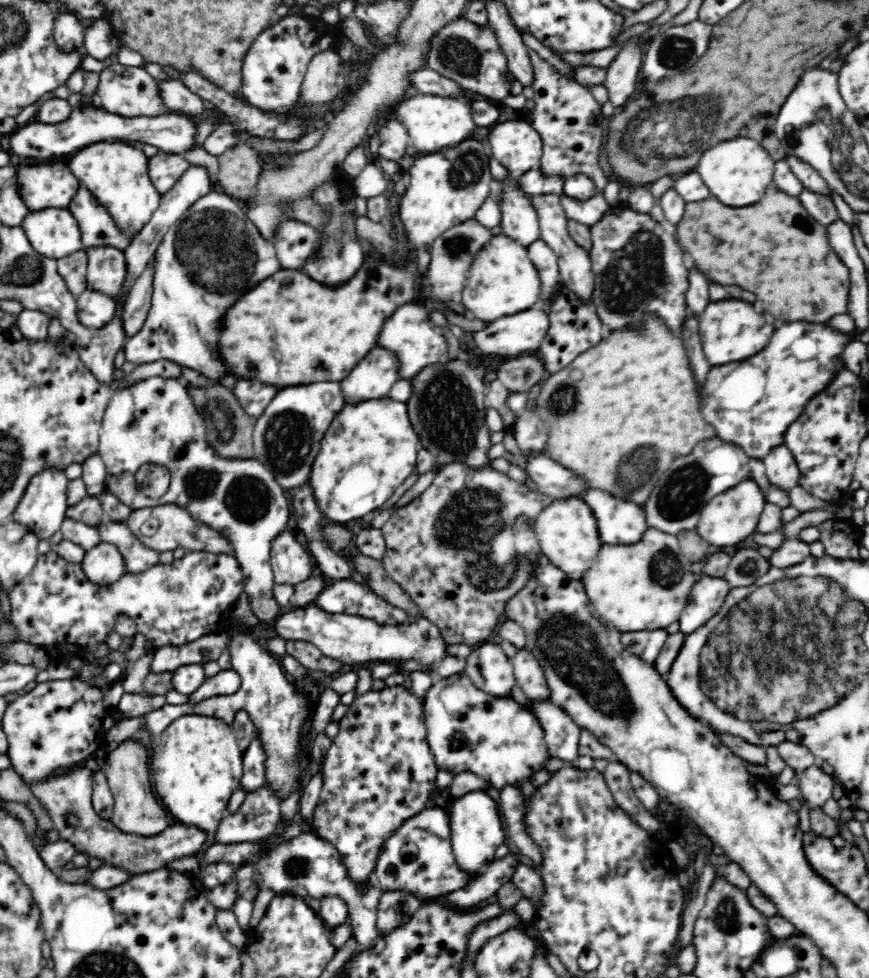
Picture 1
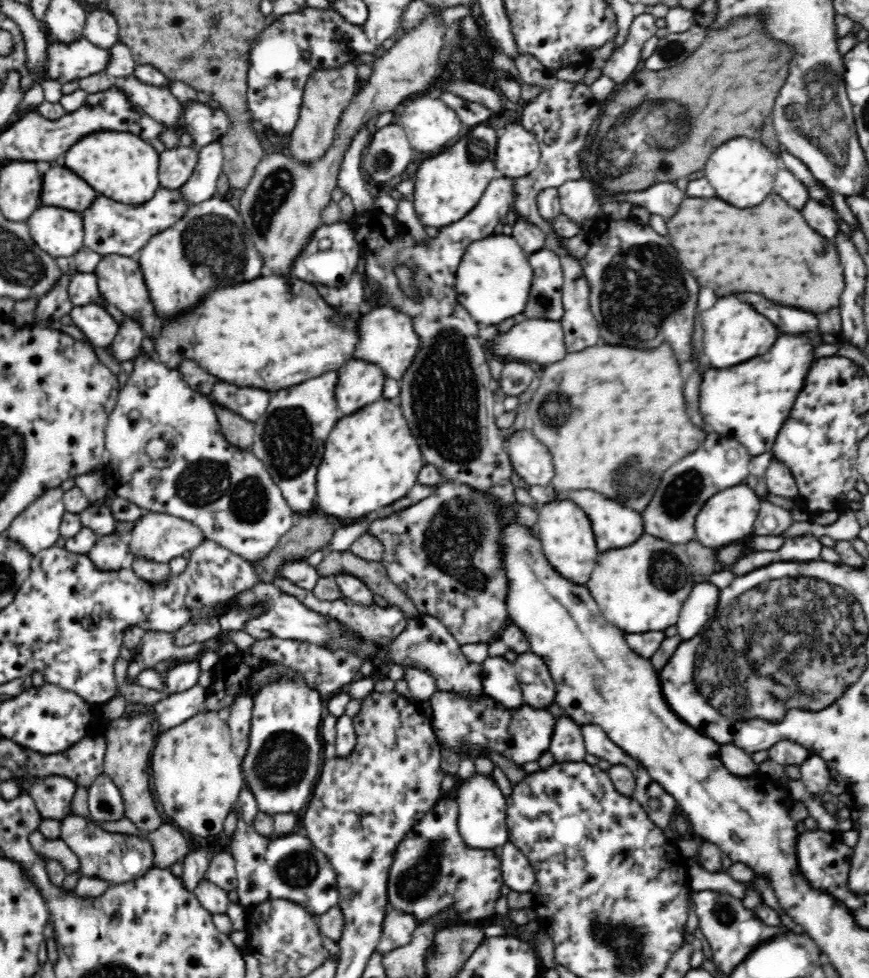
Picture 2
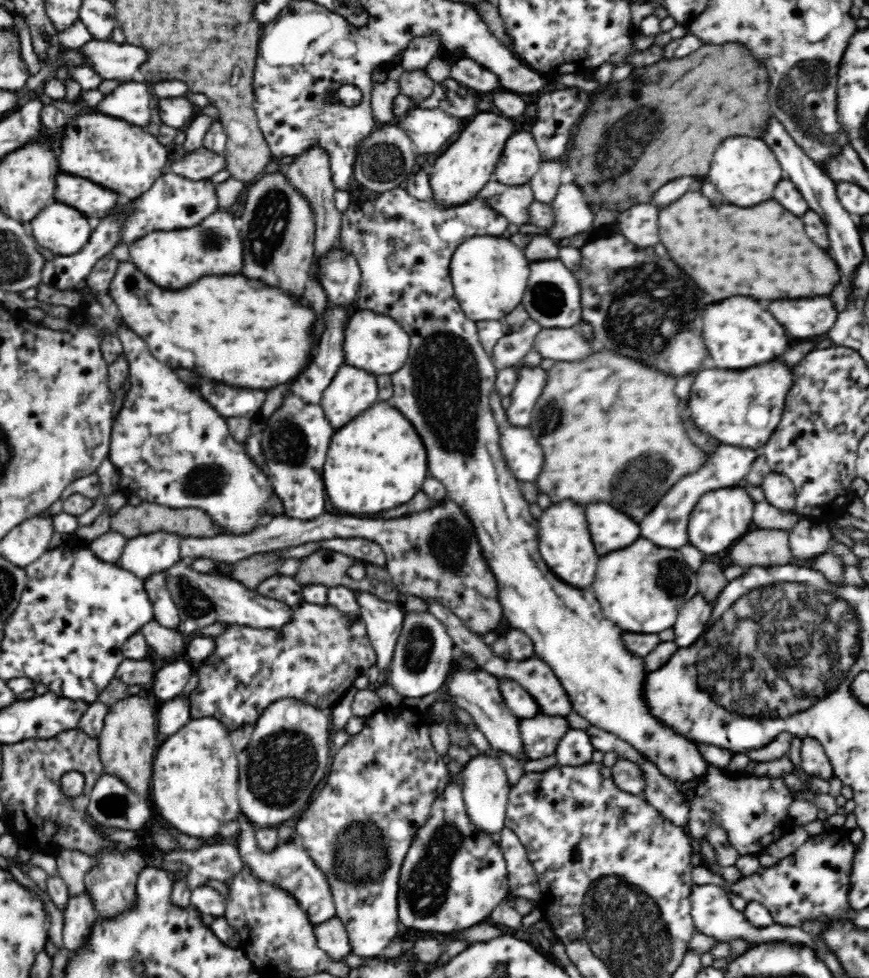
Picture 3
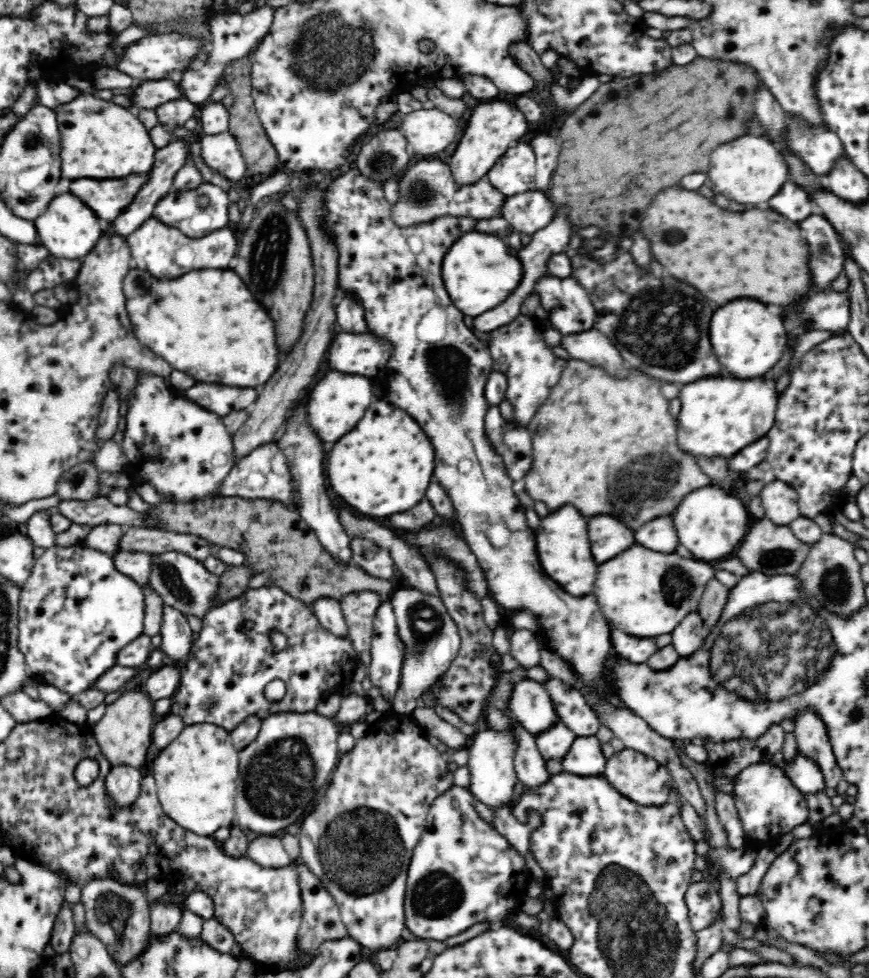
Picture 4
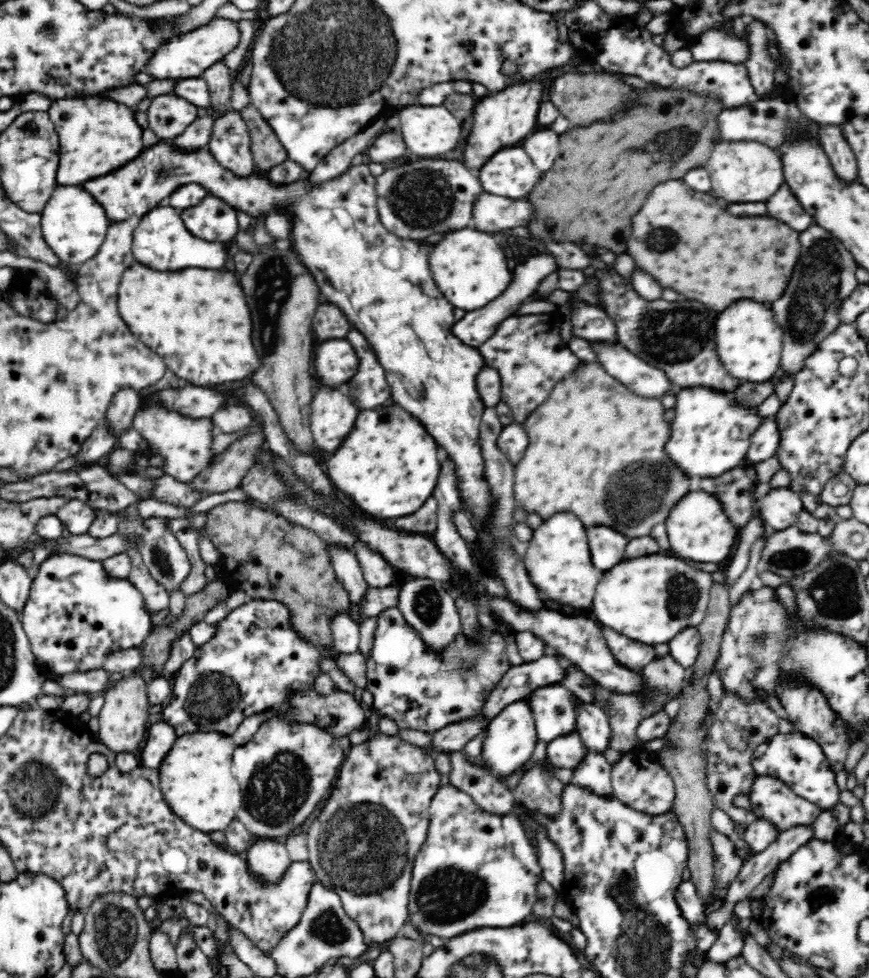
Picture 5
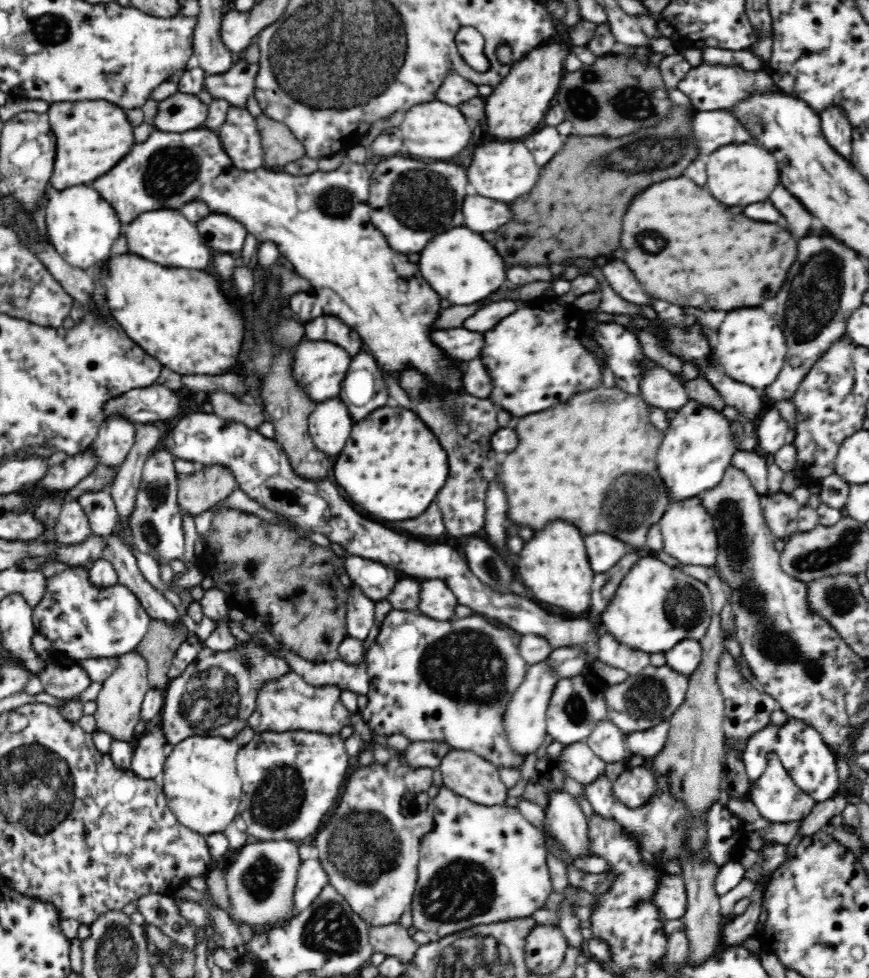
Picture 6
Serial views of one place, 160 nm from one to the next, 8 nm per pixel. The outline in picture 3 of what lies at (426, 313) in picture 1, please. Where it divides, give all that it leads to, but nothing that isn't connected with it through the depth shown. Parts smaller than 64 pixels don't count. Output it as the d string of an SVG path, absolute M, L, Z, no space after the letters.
M355 309L345 326L345 334L343 342L345 363L350 366L367 370L376 376L393 375L407 361L411 345L409 334L397 320L385 314L378 314L373 310Z

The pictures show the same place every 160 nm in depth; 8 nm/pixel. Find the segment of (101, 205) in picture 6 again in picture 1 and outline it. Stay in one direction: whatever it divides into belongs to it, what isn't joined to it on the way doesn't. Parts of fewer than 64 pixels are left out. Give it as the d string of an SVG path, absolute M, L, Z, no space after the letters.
M44 208L29 211L21 227L35 253L61 259L84 250L80 227L68 208Z

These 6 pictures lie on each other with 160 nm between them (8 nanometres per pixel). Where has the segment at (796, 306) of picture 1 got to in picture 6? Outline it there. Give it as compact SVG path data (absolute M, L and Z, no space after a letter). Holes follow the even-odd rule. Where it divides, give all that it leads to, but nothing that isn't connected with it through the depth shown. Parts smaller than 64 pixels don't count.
M680 176L656 182L634 198L624 218L622 242L612 257L624 260L642 288L656 298L678 306L698 306L702 310L732 310L740 306L760 306L766 300L768 290L780 290L792 262L796 260L796 242L778 224L754 222L742 214L732 214L712 194L708 194L708 190ZM646 236L652 240L660 236L664 246L658 250L646 248Z

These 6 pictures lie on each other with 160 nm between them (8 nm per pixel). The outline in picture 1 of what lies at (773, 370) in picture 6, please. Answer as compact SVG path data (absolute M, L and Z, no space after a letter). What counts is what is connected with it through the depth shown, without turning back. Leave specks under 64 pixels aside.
M742 300L712 302L700 314L702 348L704 348L704 354L712 366L724 364L730 360L746 360L746 358L758 354L768 344L772 330L774 330L772 324L768 326L764 316L758 314L752 304L742 302Z

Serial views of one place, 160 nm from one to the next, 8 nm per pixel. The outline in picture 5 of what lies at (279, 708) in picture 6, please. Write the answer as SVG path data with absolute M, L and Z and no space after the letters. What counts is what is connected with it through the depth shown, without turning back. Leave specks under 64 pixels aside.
M310 689L307 695L302 696L302 691L292 695L286 704L292 704L295 713L283 714L290 723L310 723L316 727L321 727L334 737L348 735L352 731L360 730L367 725L366 714L361 700L356 698L352 693L338 691L329 696L320 696L314 689Z

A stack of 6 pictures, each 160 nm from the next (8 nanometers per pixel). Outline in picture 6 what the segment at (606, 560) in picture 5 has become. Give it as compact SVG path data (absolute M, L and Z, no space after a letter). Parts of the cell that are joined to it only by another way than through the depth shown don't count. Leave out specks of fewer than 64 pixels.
M590 534L584 538L588 558L592 564L592 570L606 572L617 564L619 558L624 556L628 545L610 534Z

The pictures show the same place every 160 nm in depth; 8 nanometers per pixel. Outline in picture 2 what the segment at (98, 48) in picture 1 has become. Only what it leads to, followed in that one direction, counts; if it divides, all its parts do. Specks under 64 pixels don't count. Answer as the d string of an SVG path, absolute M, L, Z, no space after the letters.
M104 7L90 8L83 28L83 36L94 46L110 50L119 42L119 26L114 15Z

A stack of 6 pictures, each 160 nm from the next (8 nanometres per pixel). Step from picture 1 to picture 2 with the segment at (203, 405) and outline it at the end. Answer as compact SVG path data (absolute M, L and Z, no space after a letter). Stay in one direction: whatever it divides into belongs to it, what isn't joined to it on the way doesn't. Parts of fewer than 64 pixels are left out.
M210 398L210 403L212 403L212 409L216 413L216 419L218 419L218 425L220 425L220 433L224 435L224 439L232 446L249 450L253 443L254 422L232 412L212 398Z

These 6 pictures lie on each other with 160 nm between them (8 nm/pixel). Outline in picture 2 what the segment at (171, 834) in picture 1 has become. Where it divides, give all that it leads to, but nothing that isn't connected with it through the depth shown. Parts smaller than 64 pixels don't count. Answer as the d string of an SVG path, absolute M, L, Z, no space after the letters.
M77 814L60 820L60 836L70 850L76 854L84 877L103 878L112 885L130 882L149 872L154 865L154 849L146 836L127 833L112 833L101 827L102 823Z

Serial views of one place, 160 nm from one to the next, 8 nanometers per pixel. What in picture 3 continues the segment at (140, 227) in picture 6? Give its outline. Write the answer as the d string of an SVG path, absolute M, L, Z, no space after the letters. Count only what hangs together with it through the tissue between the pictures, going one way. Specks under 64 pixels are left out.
M216 210L194 226L148 233L146 238L130 244L129 253L132 262L154 285L173 291L186 288L202 276L234 274L244 268L242 236L236 218L226 210Z

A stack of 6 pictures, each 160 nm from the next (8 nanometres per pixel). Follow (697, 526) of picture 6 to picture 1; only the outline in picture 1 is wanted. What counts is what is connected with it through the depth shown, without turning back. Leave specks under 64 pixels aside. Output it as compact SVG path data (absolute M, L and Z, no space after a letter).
M742 480L740 484L732 486L715 496L706 503L702 509L702 516L698 521L698 534L708 544L716 546L732 546L737 545L742 540L746 540L750 534L756 532L756 524L758 518L762 514L762 508L766 504L765 496L760 486L754 480Z

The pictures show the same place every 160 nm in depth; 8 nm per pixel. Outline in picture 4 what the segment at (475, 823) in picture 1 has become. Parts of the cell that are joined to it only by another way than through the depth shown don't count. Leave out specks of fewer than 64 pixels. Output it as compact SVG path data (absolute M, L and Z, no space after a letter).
M480 729L467 745L469 757L466 766L470 775L468 790L474 795L474 800L485 804L493 812L512 801L517 781L513 759L514 746L516 746L514 737L513 734L497 734L497 732Z

